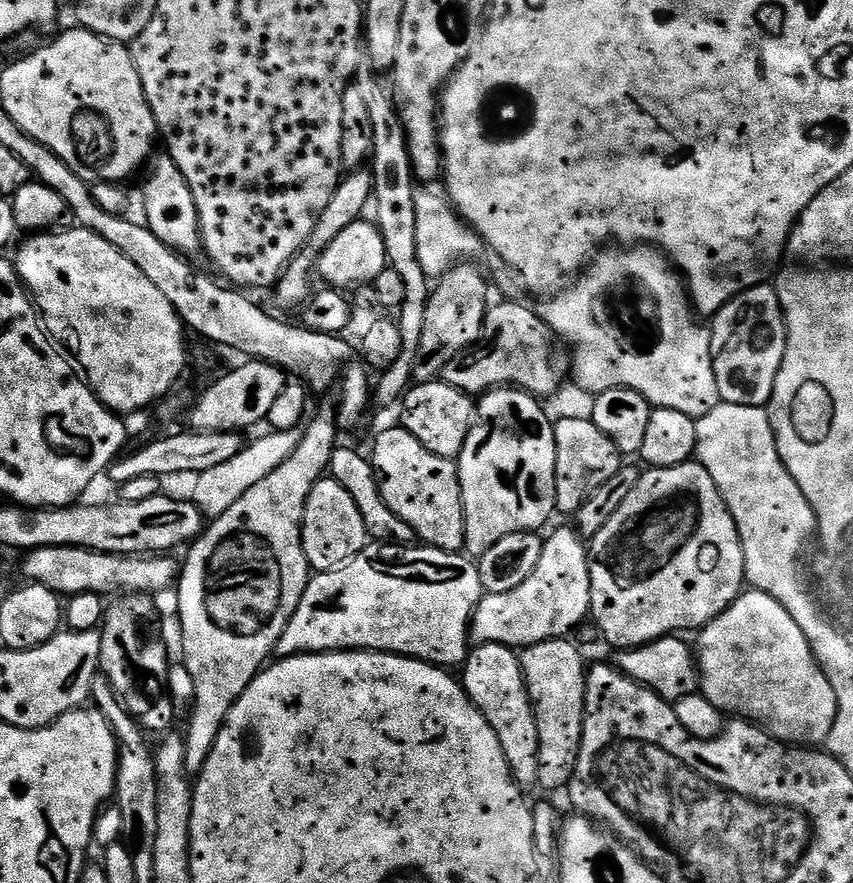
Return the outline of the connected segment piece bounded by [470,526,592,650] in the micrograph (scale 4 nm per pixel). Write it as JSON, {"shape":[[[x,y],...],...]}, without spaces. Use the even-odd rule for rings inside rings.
{"shape":[[[575,527],[560,528],[551,537],[545,539],[542,558],[538,558],[538,566],[534,566],[534,574],[522,582],[522,586],[514,586],[514,590],[496,594],[489,592],[480,597],[480,604],[472,616],[470,636],[476,644],[505,644],[513,650],[523,650],[543,640],[555,640],[569,635],[571,628],[579,626],[589,615],[590,602],[590,570],[588,569],[588,548]]]}

